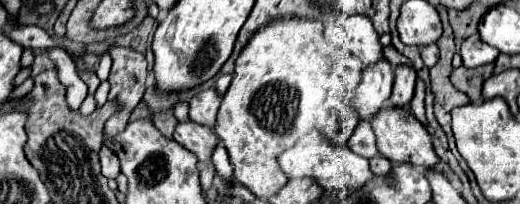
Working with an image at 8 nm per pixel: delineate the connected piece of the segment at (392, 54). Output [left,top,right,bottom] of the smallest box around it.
[383,48,411,68]

